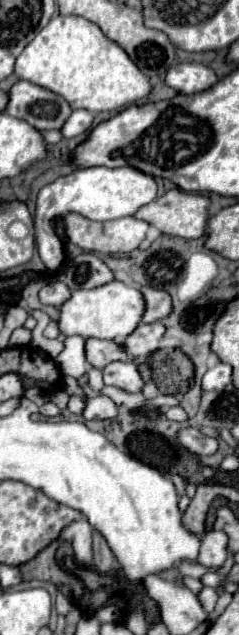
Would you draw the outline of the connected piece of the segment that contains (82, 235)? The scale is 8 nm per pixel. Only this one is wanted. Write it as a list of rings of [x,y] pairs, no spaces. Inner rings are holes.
[[[69,213],[65,217],[67,239],[83,251],[99,253],[129,253],[141,245],[147,235],[149,223],[137,217],[123,217],[115,221],[97,223],[83,215]]]

